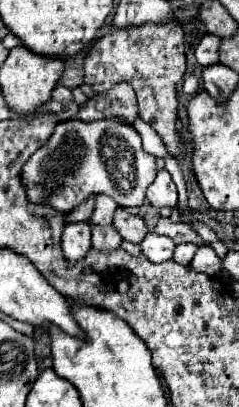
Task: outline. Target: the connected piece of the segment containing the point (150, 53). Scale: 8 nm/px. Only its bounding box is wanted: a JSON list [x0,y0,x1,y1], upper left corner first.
[85,23,187,159]

